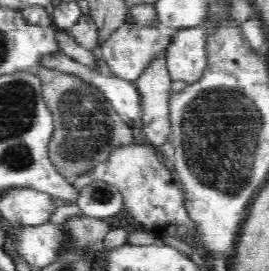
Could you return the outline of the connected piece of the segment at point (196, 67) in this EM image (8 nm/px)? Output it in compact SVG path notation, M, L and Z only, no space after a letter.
M203 25L184 28L173 36L166 49L166 65L172 80L195 83L207 67L206 39Z

